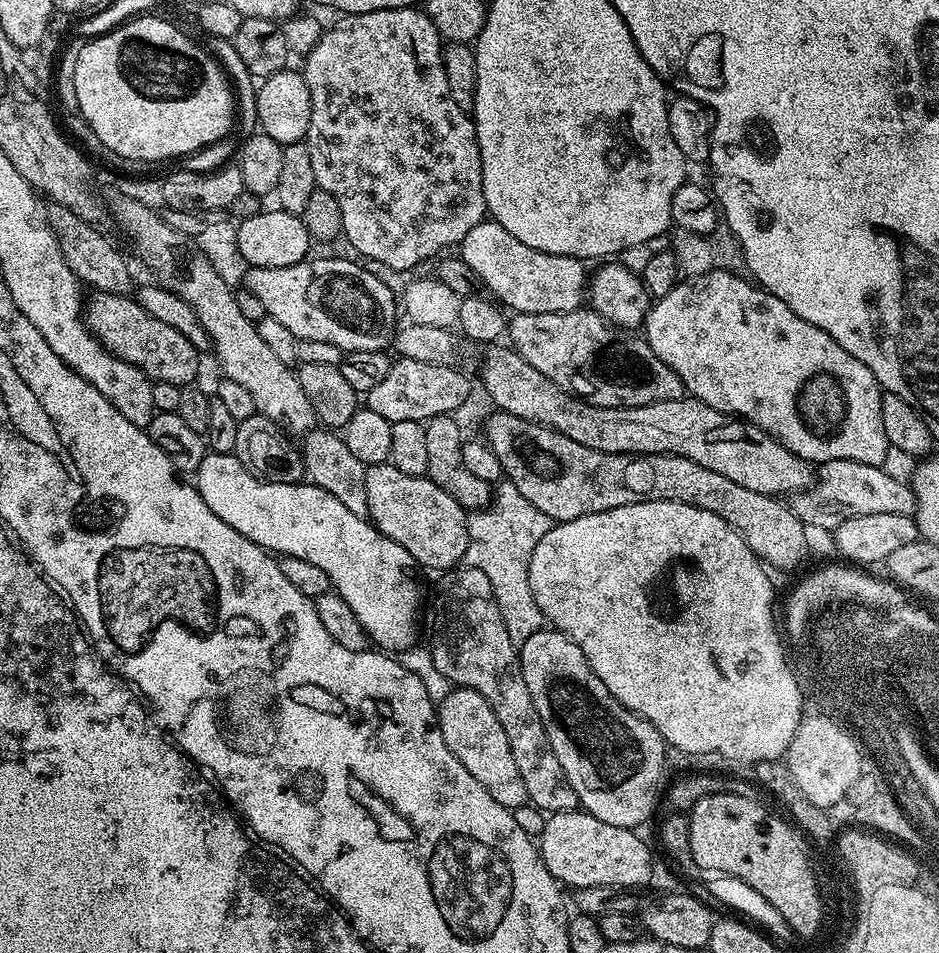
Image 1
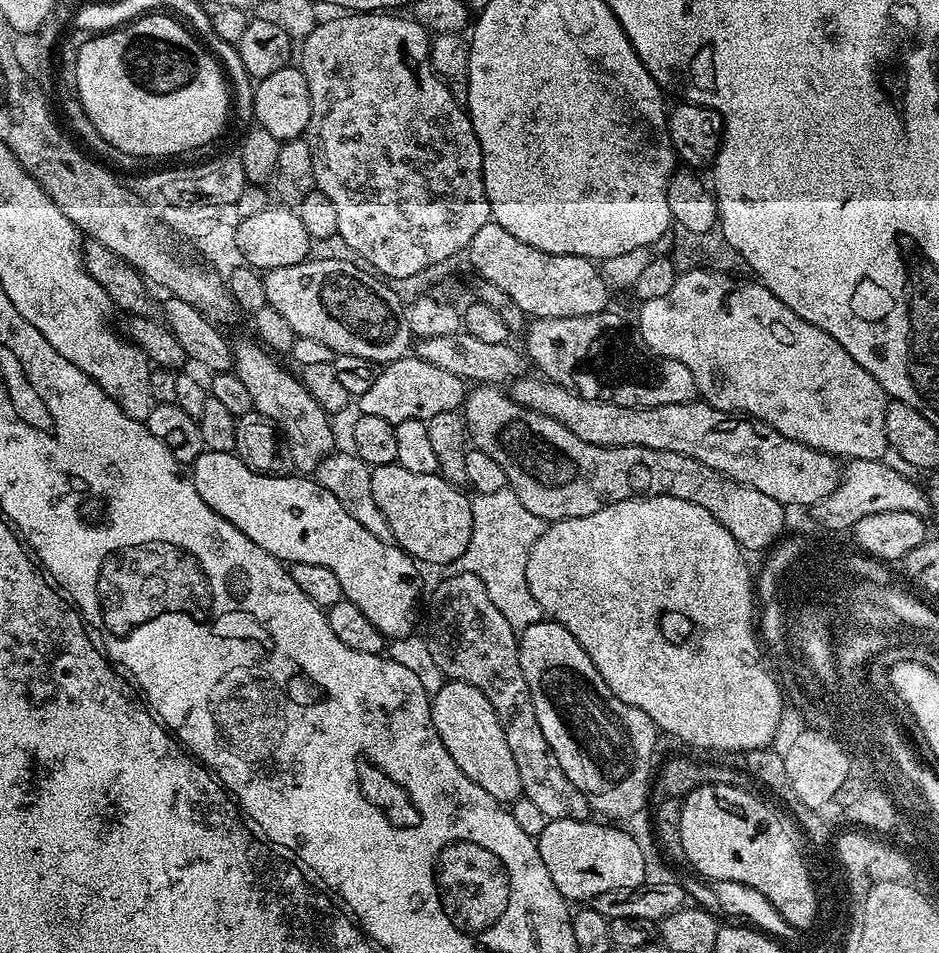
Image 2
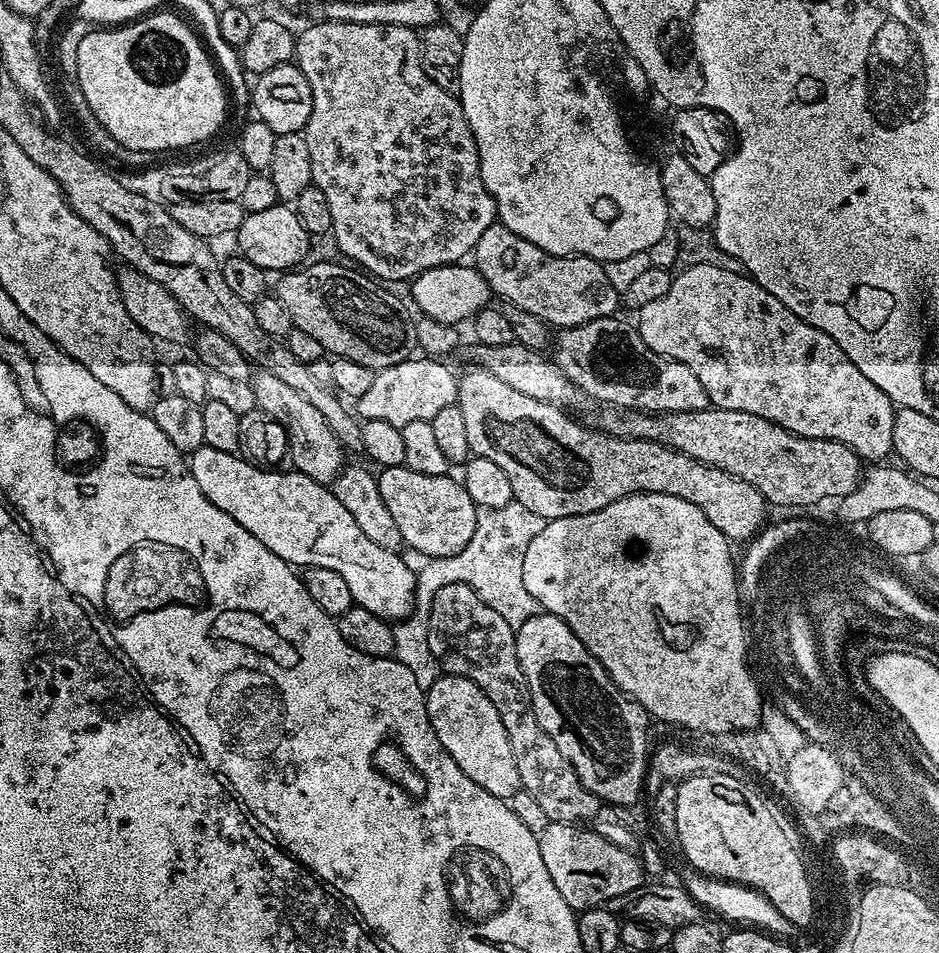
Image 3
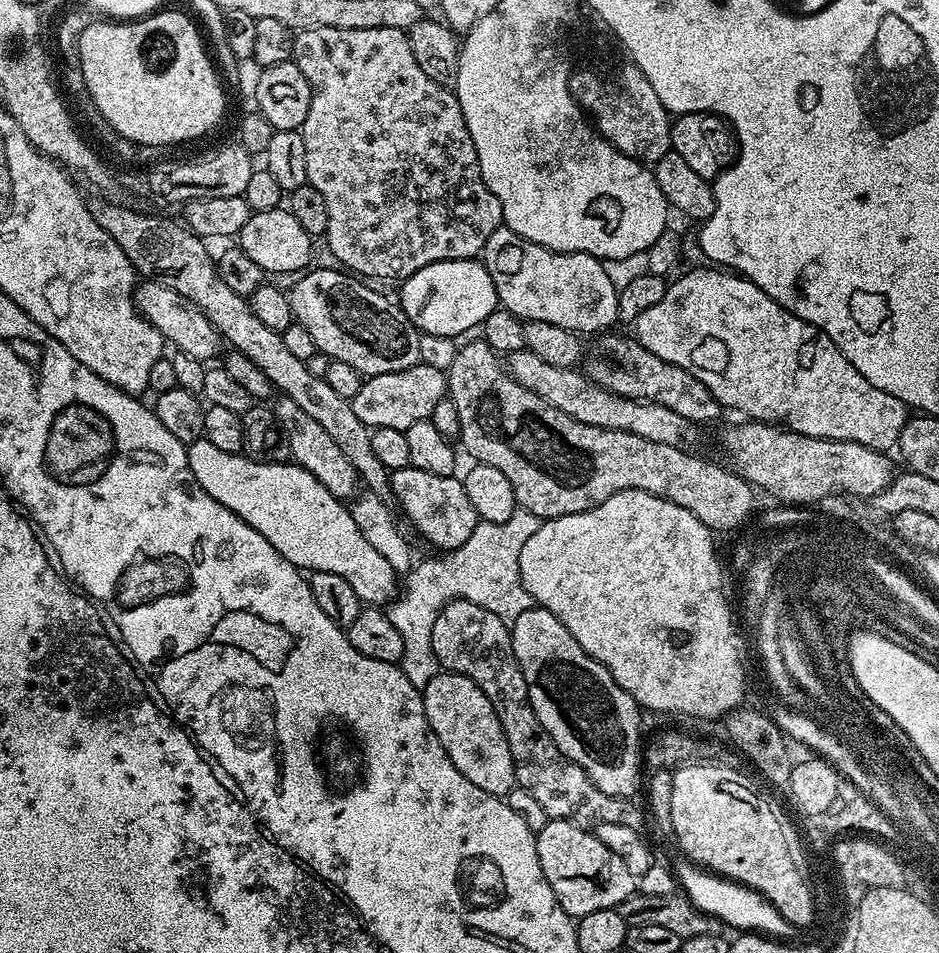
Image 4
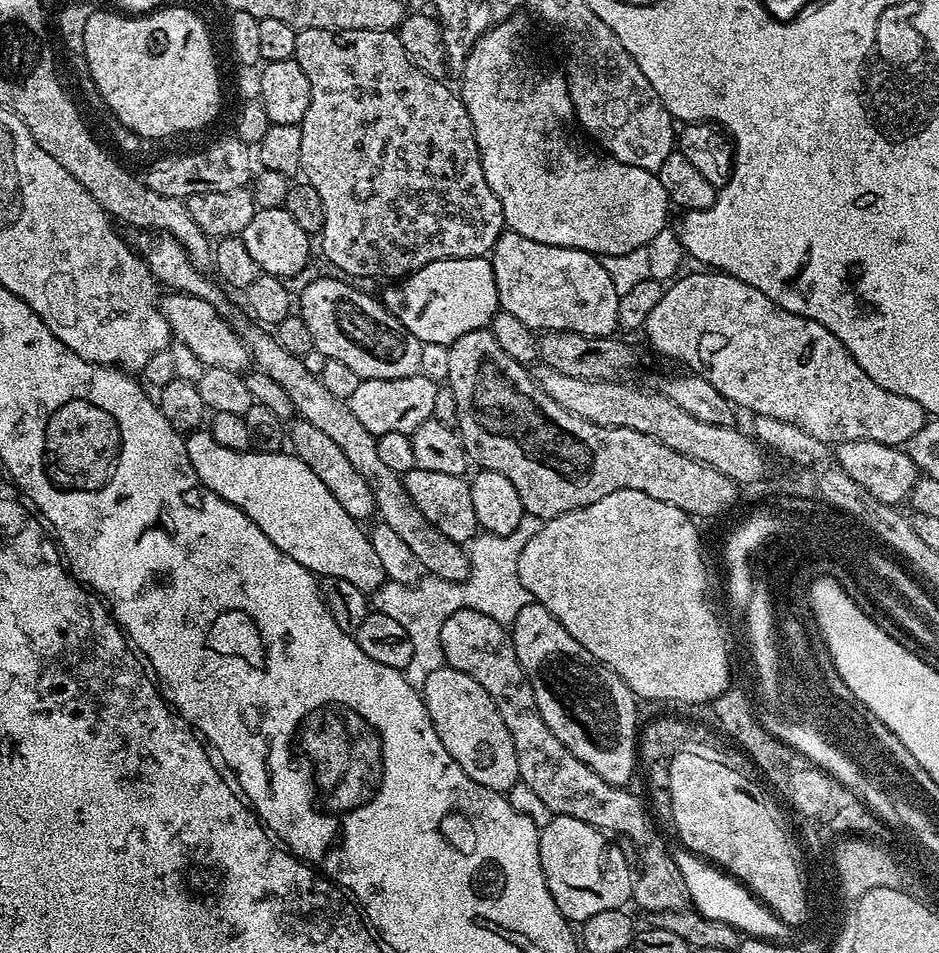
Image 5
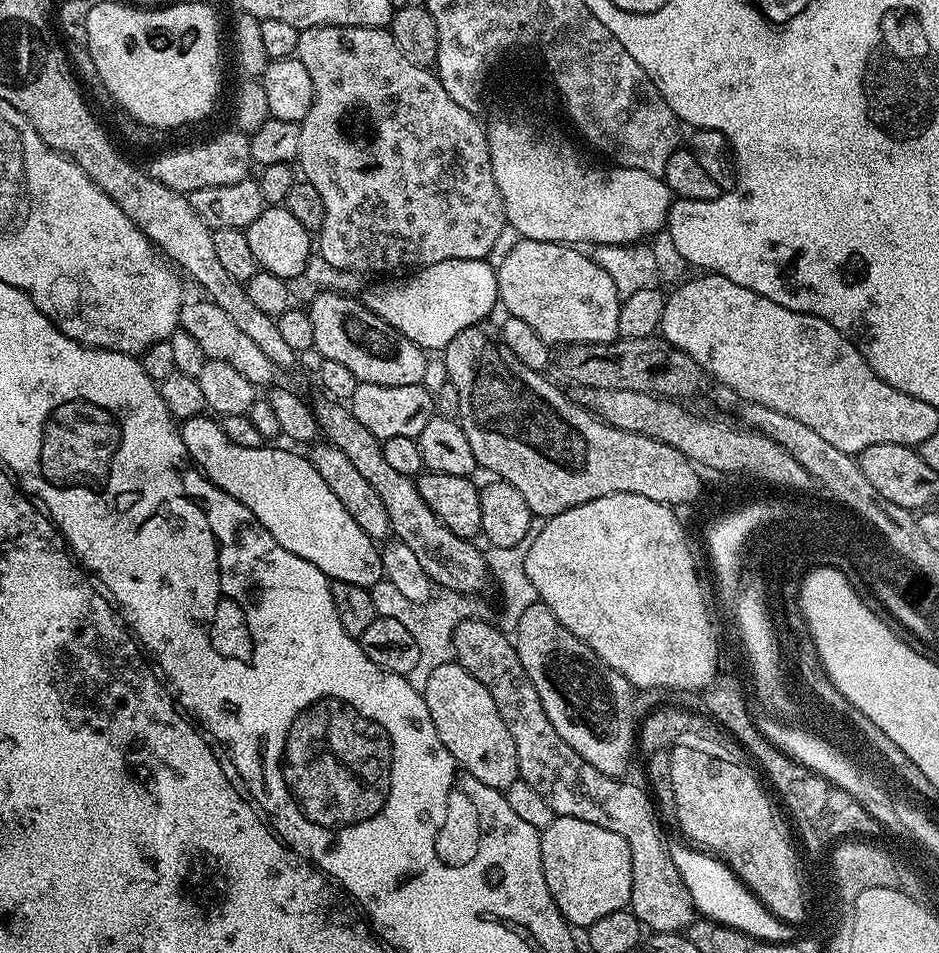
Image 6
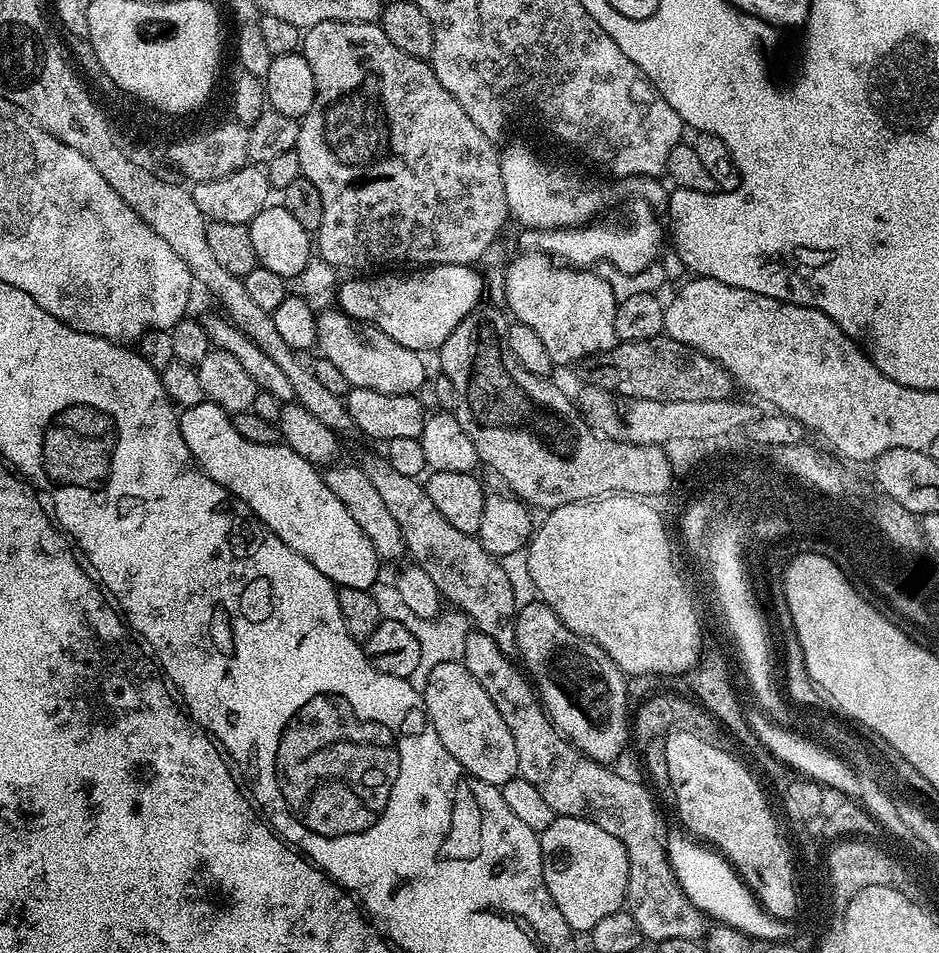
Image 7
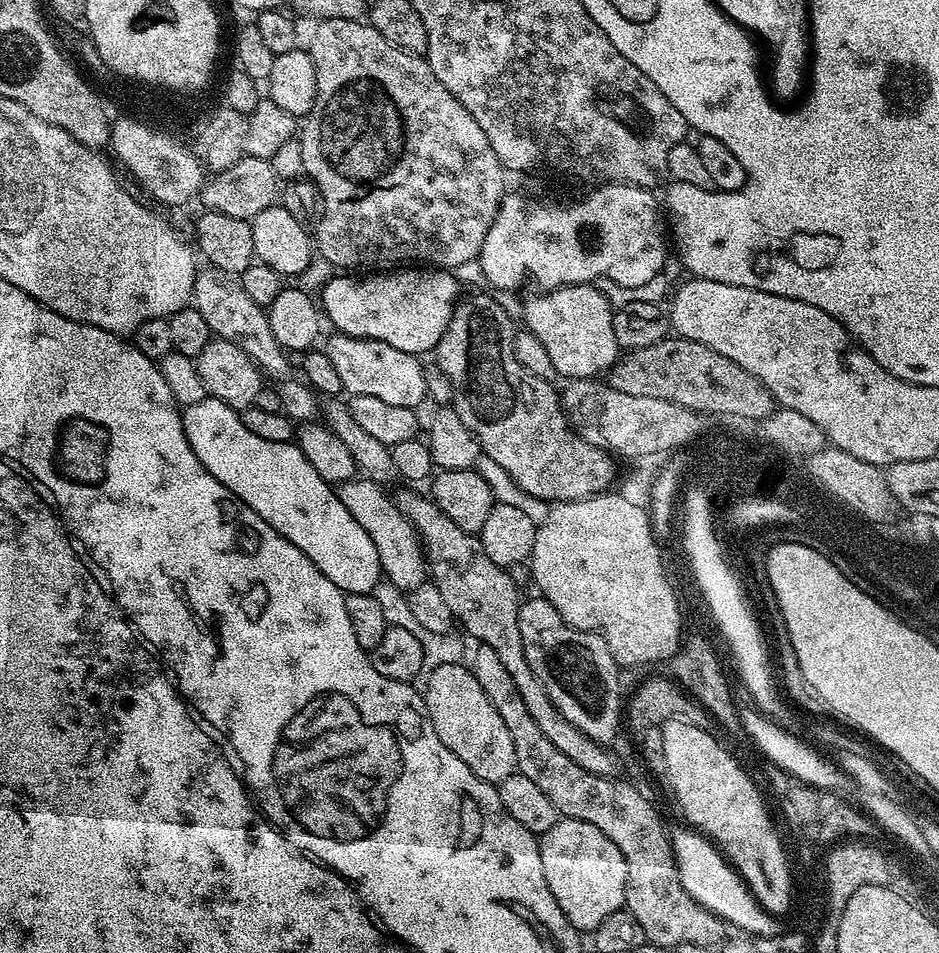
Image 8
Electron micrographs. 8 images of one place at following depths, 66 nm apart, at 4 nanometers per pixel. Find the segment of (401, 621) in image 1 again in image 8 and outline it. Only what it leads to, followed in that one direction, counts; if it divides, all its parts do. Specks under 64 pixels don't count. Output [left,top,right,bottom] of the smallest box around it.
[180,395,382,593]

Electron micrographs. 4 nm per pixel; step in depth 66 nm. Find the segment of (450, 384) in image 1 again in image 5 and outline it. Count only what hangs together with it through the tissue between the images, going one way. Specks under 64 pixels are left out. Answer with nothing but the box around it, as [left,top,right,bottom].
[347,375,438,436]

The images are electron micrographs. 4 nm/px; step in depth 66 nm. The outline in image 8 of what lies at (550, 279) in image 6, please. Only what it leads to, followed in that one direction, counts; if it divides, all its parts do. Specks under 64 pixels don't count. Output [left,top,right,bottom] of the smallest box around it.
[523,283,622,382]

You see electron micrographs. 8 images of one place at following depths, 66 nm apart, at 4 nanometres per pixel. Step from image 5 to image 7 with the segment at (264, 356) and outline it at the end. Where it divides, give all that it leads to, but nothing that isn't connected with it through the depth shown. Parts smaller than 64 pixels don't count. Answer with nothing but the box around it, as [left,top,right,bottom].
[362,455,518,657]

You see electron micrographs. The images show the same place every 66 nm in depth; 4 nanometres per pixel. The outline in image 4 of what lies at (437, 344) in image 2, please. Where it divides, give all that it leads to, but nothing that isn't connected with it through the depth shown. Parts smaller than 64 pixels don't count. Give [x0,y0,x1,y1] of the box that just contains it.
[506,348,697,450]

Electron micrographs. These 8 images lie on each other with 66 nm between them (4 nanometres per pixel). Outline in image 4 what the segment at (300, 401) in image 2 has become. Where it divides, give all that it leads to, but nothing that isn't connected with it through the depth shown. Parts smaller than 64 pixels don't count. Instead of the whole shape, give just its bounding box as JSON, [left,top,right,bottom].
[274,395,358,501]

